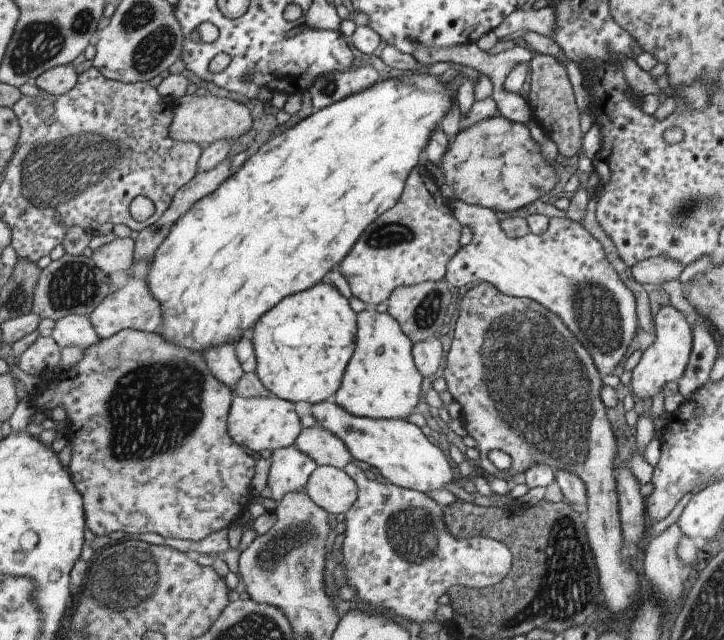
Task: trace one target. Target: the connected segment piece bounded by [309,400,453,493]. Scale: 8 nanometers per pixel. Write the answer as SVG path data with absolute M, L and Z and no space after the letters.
M331 400L311 404L311 416L323 430L337 436L351 458L367 462L373 471L378 471L385 480L395 486L420 493L445 489L453 480L451 466L441 452L442 447L429 442L421 429L401 418L363 418L353 416L339 408Z

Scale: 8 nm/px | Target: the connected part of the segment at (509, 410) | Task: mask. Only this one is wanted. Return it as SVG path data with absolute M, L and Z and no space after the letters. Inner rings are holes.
M479 282L467 290L459 302L458 313L442 377L447 394L462 409L460 419L467 435L477 443L480 467L491 476L506 481L525 472L533 464L543 464L553 472L575 474L583 482L586 490L583 528L597 568L601 601L605 603L609 616L621 618L631 606L637 606L633 605L633 599L637 599L635 596L640 584L623 551L613 467L617 458L617 443L598 396L601 377L592 364L589 352L547 308L525 297L505 295L487 282ZM494 449L509 457L510 467L506 473L499 472L487 458L487 452Z

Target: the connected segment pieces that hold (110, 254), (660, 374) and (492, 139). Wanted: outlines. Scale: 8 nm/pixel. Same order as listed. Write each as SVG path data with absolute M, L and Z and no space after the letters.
M130 237L111 240L109 243L93 250L93 264L106 275L127 270L133 262L134 240Z
M667 304L652 315L655 338L653 342L641 351L641 358L631 370L631 391L635 397L652 399L660 392L660 389L668 382L676 382L683 374L688 362L688 356L692 347L692 330L685 321L683 314L673 306Z
M499 114L461 129L451 142L447 142L439 170L455 199L484 206L494 213L512 213L539 200L558 180L553 164L545 162L539 144L531 138L527 127Z

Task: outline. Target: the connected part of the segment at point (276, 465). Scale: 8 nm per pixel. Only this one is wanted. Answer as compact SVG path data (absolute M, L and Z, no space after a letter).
M294 444L275 449L269 458L267 484L260 495L279 504L283 494L305 492L305 484L315 467L315 461L297 450Z

